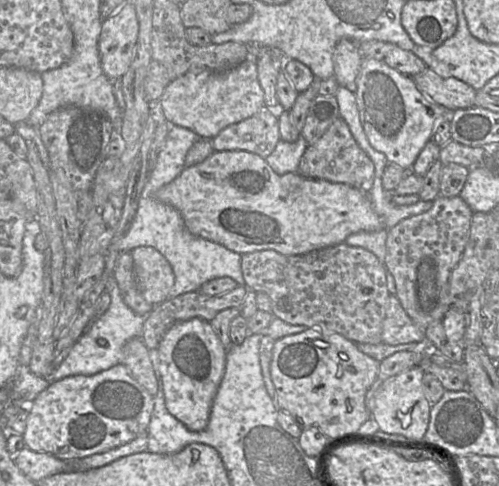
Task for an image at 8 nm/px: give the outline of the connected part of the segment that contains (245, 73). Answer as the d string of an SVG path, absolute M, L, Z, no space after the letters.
M250 55L237 67L224 72L187 72L168 84L159 103L167 123L190 129L201 138L213 139L226 127L255 115L264 106L264 91L258 80L256 62Z

